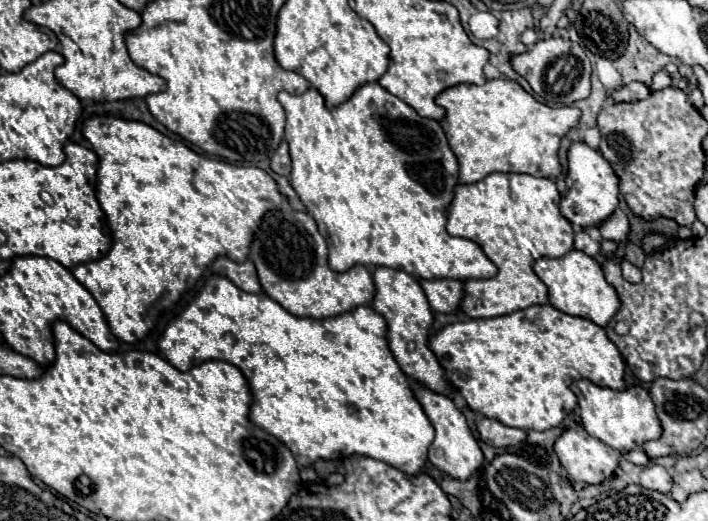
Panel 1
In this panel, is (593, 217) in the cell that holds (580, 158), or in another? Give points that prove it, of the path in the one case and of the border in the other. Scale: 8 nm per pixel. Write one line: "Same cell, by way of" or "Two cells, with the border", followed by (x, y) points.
Same cell, by way of (585, 205)

